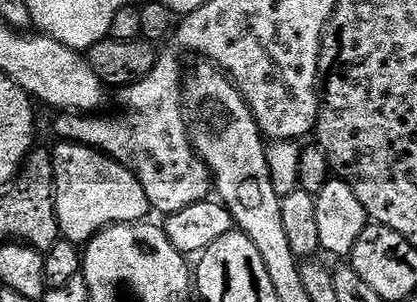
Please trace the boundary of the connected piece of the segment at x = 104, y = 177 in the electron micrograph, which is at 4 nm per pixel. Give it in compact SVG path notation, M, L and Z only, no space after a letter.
M62 140L59 143L59 146L54 146L52 150L54 163L52 197L57 227L65 241L75 244L89 242L97 231L105 230L115 221L114 214L128 213L137 202L140 209L145 211L151 209L150 201L144 188L141 187L140 180L128 168L115 162L113 158L109 158L102 151L95 150L93 146L85 146L82 142Z

